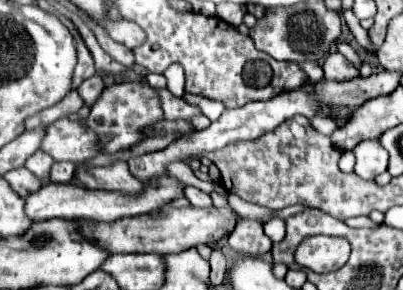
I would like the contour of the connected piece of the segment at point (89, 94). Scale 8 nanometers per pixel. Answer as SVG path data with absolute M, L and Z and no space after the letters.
M94 75L94 77L86 79L86 81L78 87L78 93L80 93L80 97L84 99L84 103L86 103L88 107L94 105L94 101L100 97L102 91L104 91L104 81L102 81L100 75Z

